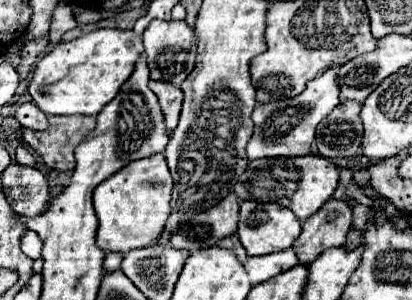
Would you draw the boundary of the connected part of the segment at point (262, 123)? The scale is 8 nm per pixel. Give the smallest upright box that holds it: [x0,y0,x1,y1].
[247,69,339,159]

